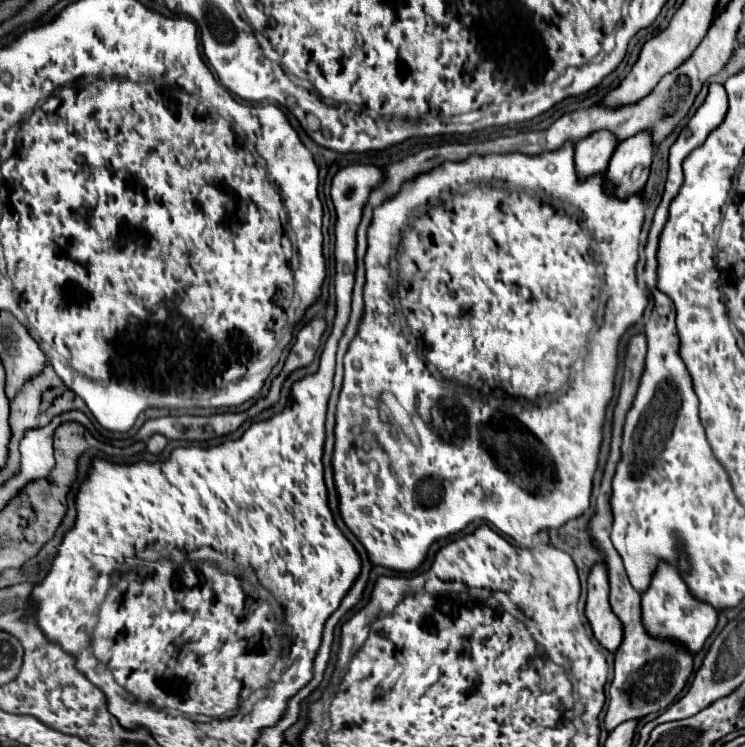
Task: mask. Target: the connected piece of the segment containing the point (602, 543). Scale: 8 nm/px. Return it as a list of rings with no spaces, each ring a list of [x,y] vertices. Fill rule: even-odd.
[[[636,335],[630,341],[628,355],[626,355],[626,375],[624,383],[620,389],[618,405],[614,409],[614,427],[612,427],[612,449],[610,457],[606,463],[606,471],[602,475],[602,485],[600,485],[600,495],[598,495],[598,507],[596,515],[590,519],[590,533],[602,551],[602,557],[608,565],[608,579],[610,579],[610,605],[616,617],[620,617],[624,625],[624,639],[616,651],[616,671],[614,679],[610,685],[610,705],[608,713],[604,719],[604,725],[608,731],[612,731],[618,723],[626,719],[642,719],[648,713],[664,711],[676,695],[684,689],[688,677],[692,675],[692,663],[694,663],[694,653],[688,651],[682,643],[672,641],[672,639],[662,639],[654,637],[644,629],[642,615],[640,615],[640,593],[630,585],[630,579],[624,571],[622,559],[618,551],[614,551],[612,541],[610,541],[610,527],[612,527],[612,507],[610,507],[610,495],[612,495],[612,477],[616,473],[616,465],[620,463],[620,445],[622,445],[622,429],[626,421],[626,413],[632,407],[632,401],[636,397],[640,377],[644,373],[644,361],[646,361],[646,339],[644,335]]]

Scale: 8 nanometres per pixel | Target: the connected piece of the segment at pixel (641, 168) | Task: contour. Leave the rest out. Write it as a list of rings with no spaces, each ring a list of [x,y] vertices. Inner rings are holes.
[[[640,131],[630,139],[624,139],[606,169],[606,189],[618,197],[628,197],[644,189],[650,175],[650,161],[654,143],[650,131]]]

